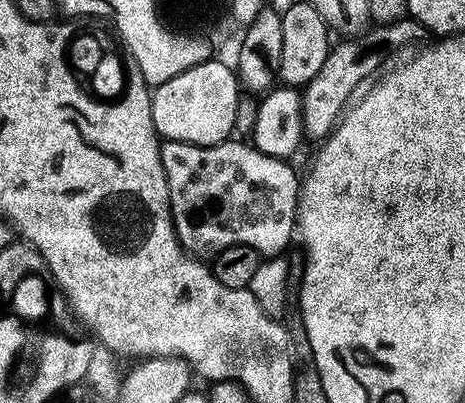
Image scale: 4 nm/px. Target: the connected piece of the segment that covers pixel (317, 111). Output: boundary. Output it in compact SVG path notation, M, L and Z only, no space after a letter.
M404 19L379 29L379 38L375 41L375 57L371 57L371 45L363 39L347 39L344 45L330 50L321 63L321 71L309 79L309 83L301 89L301 119L303 120L303 135L308 142L319 143L335 128L341 114L348 108L352 100L351 92L366 79L370 73L378 74L384 68L383 60L394 51L398 45L407 45L411 37L424 36L425 30L418 21Z

